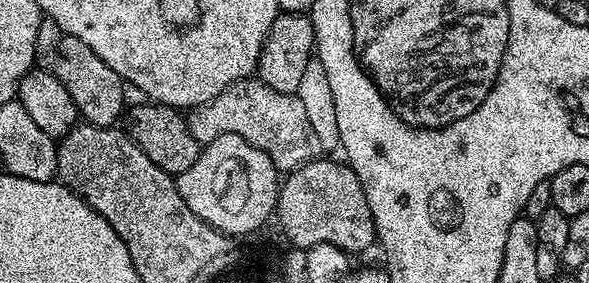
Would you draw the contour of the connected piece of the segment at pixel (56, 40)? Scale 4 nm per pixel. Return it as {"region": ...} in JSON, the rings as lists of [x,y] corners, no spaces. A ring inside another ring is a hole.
{"region":[[[41,21],[36,41],[35,65],[41,70],[50,72],[50,76],[54,76],[54,80],[58,80],[62,84],[62,88],[66,88],[66,92],[70,92],[70,100],[74,100],[76,113],[85,123],[94,126],[115,127],[121,121],[126,110],[122,96],[124,79],[118,76],[118,72],[114,72],[114,68],[110,68],[110,64],[106,64],[106,60],[102,60],[102,56],[98,56],[89,46],[82,44],[82,40],[78,40],[78,36],[70,36],[62,28],[58,28],[56,22]]]}

